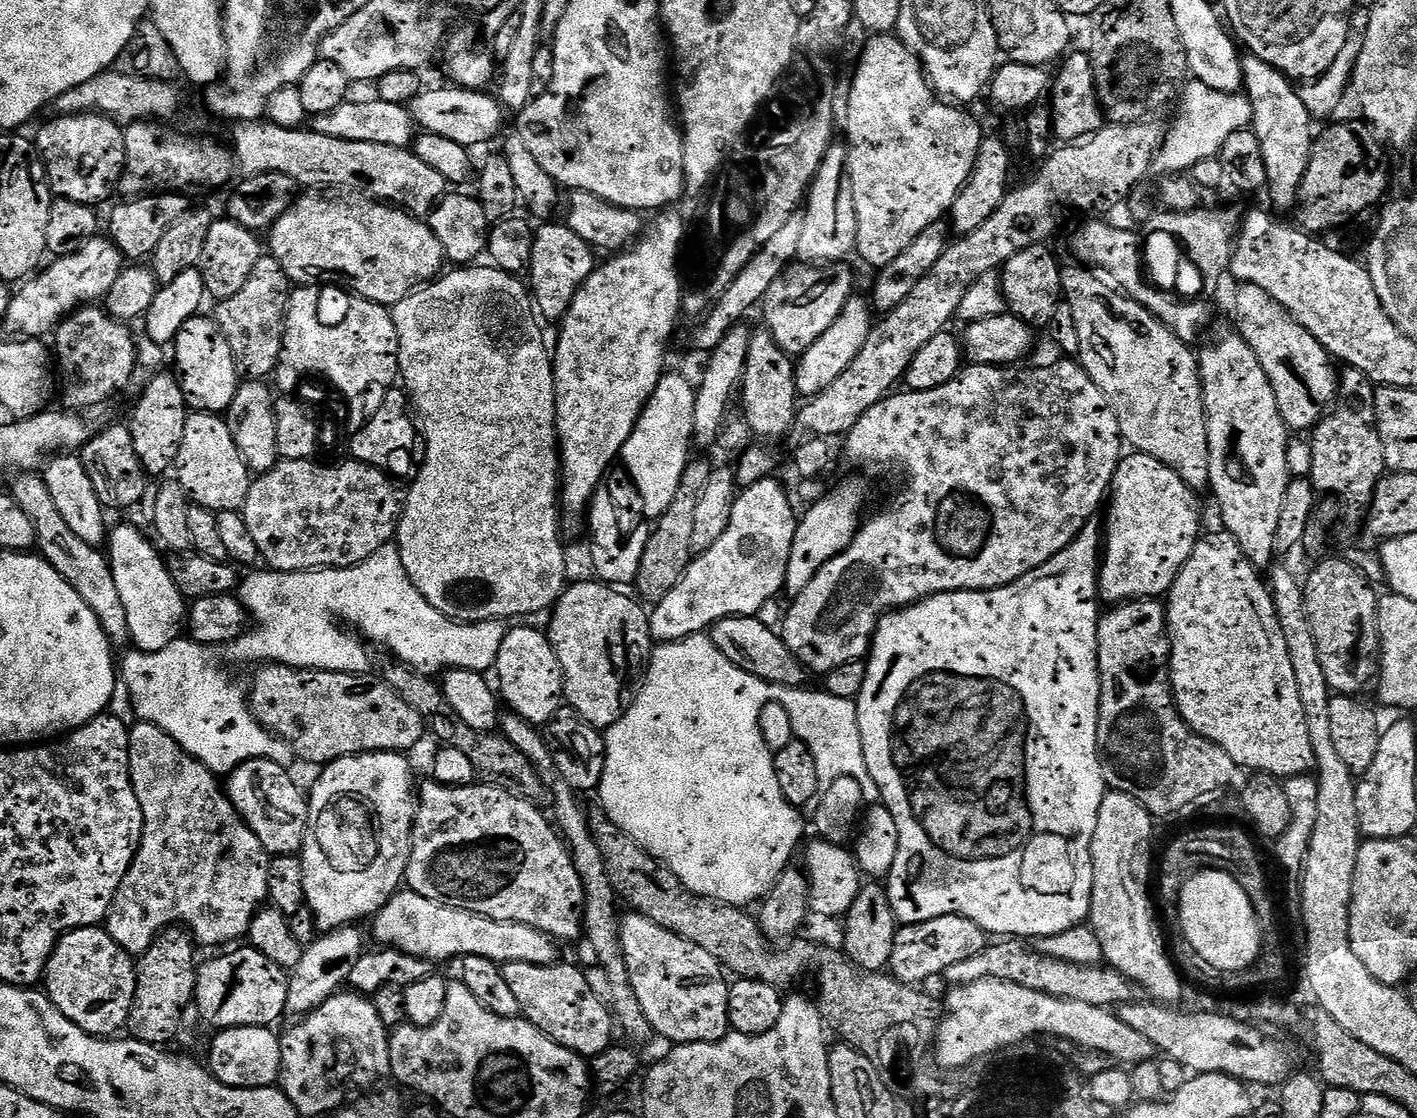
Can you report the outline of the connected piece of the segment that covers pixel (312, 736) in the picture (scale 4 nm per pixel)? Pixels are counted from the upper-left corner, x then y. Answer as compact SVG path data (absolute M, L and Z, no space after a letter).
M271 663L261 667L260 672L256 676L256 681L252 684L252 692L250 688L250 707L253 716L259 720L262 727L267 728L274 736L279 736L289 746L292 747L293 753L297 757L300 756L308 764L317 764L323 766L332 763L332 761L342 758L343 756L361 756L363 752L398 752L401 754L407 753L407 748L412 748L420 739L423 738L424 732L426 736L426 720L421 716L420 711L412 706L410 702L406 702L399 696L391 686L384 681L383 678L376 680L369 674L357 674L354 672L317 672L315 670L305 670L302 668L293 668L286 664Z

